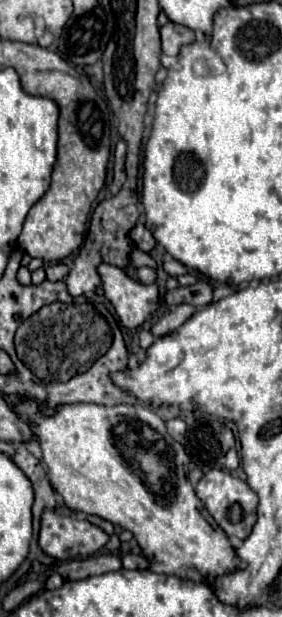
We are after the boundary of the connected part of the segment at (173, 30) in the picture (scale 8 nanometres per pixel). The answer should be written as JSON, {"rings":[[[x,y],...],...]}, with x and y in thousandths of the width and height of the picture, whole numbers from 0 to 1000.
{"rings":[[[599,36],[592,42],[571,45],[571,71],[578,71],[578,88],[599,91],[635,91],[649,71],[677,71],[691,65],[691,52],[649,42],[628,42]]]}

